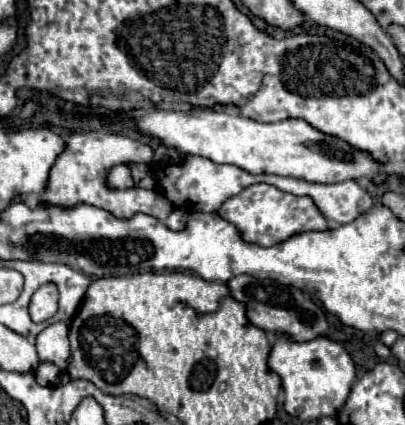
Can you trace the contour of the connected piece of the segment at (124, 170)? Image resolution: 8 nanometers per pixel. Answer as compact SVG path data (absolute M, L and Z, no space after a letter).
M126 164L114 166L106 176L106 186L112 190L124 190L134 188L134 178L130 176L130 168Z

